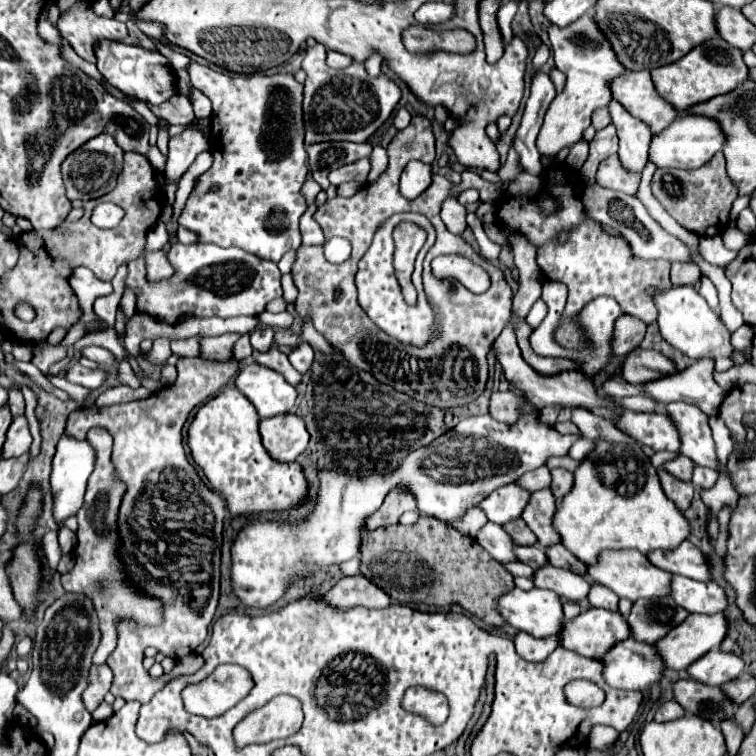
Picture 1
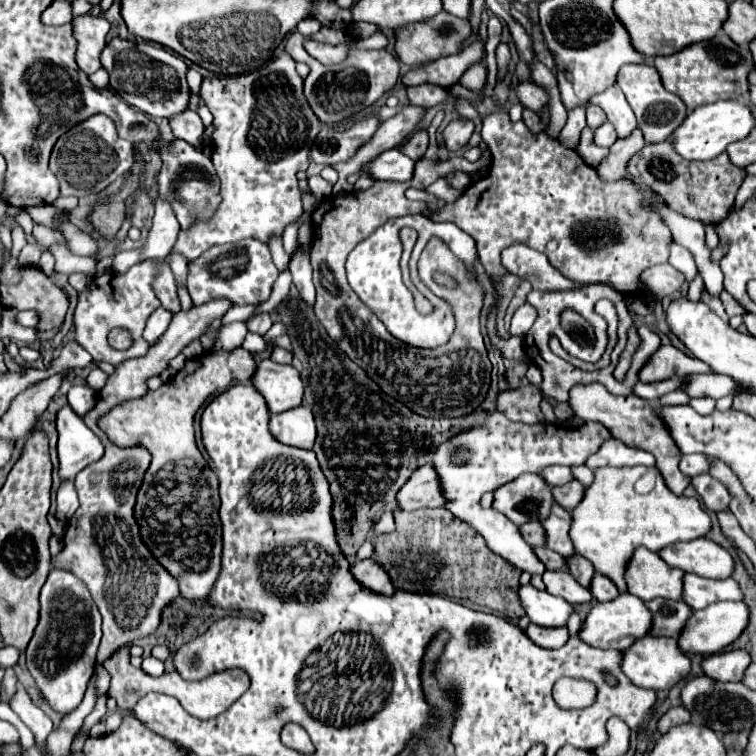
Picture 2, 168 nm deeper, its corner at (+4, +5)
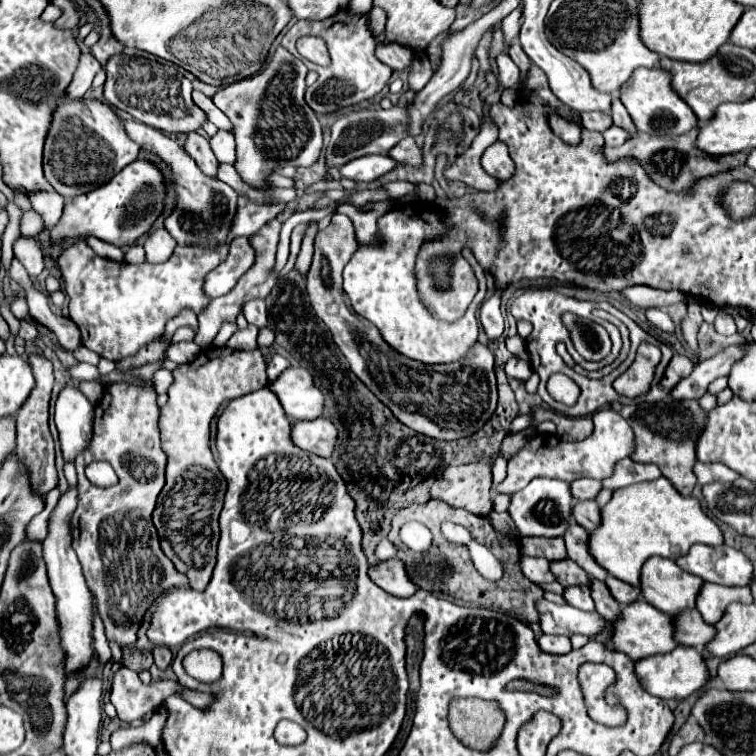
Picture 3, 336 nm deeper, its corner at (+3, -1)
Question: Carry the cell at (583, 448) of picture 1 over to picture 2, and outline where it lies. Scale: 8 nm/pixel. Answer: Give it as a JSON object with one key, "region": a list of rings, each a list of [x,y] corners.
{"region":[[[610,439],[606,441],[598,453],[594,453],[586,465],[596,471],[600,467],[634,467],[634,465],[646,465],[652,467],[656,463],[656,459],[650,453],[644,453],[640,449],[628,449],[624,447],[622,441]]]}

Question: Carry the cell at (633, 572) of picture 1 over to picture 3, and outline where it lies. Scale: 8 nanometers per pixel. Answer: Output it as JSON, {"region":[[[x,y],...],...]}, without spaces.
{"region":[[[649,557],[641,569],[641,595],[647,603],[669,615],[695,607],[703,579],[677,567],[675,561]]]}

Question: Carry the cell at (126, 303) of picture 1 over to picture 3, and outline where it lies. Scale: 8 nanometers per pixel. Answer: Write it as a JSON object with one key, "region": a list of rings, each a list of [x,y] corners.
{"region":[[[159,227],[153,233],[149,233],[143,247],[145,247],[145,259],[149,263],[163,263],[175,251],[177,243],[175,243],[175,239],[169,235],[169,231],[165,227]]]}

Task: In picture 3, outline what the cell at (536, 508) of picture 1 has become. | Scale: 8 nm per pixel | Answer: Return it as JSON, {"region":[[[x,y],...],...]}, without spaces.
{"region":[[[571,523],[569,531],[565,531],[563,539],[567,545],[567,557],[569,559],[573,559],[581,569],[589,571],[589,575],[595,579],[603,581],[607,577],[607,573],[593,561],[593,557],[587,551],[587,531],[581,525]]]}

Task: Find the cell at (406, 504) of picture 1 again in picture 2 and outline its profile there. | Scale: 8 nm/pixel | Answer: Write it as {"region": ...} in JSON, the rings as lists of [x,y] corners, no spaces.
{"region":[[[426,463],[418,467],[408,483],[398,491],[398,503],[402,509],[412,511],[420,507],[444,507],[446,497],[440,487],[438,473],[434,465]]]}

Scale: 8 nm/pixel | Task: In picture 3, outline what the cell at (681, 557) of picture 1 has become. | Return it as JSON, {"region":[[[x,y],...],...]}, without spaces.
{"region":[[[725,543],[717,547],[693,545],[689,555],[677,559],[677,565],[703,581],[717,585],[749,585],[753,573],[749,559]]]}

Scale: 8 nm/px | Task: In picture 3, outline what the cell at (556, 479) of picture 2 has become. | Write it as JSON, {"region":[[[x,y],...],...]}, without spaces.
{"region":[[[575,479],[569,487],[571,487],[571,495],[575,499],[583,501],[583,499],[595,499],[595,495],[601,489],[601,483],[593,481],[593,479]]]}

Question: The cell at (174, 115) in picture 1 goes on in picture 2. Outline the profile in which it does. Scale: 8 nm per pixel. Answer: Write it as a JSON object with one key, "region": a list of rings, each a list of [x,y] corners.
{"region":[[[186,109],[184,113],[180,113],[180,117],[172,117],[170,127],[172,127],[174,137],[184,139],[190,145],[194,145],[196,149],[200,149],[200,143],[202,143],[200,139],[204,137],[204,123],[196,111]]]}

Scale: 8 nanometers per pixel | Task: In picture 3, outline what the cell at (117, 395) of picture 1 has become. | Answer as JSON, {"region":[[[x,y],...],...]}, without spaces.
{"region":[[[79,363],[75,367],[69,369],[69,375],[75,379],[75,381],[97,381],[101,379],[101,373],[97,371],[95,365],[89,365],[89,363]]]}

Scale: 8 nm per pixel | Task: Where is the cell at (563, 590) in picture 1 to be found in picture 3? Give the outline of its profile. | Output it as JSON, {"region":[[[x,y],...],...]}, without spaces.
{"region":[[[565,587],[563,599],[565,599],[567,605],[577,607],[581,611],[595,611],[589,587]]]}

